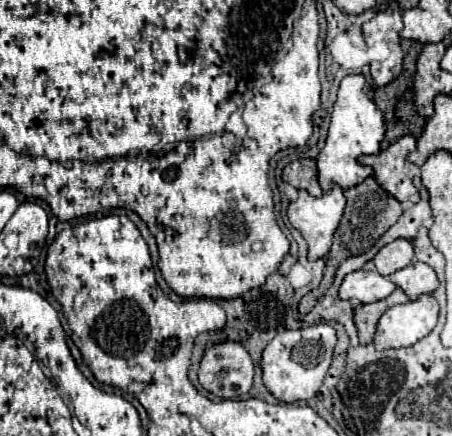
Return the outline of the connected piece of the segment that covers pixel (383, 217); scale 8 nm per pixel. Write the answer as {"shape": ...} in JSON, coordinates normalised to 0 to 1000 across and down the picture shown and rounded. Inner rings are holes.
{"shape":[[[825,406],[808,411],[799,424],[785,424],[785,429],[768,433],[763,447],[768,447],[768,484],[759,489],[759,502],[754,502],[750,525],[746,525],[746,534],[741,534],[741,557],[737,557],[737,567],[732,567],[732,576],[728,576],[728,585],[723,585],[723,608],[719,608],[715,644],[710,644],[710,654],[701,658],[701,667],[697,667],[692,677],[675,677],[675,681],[666,686],[666,695],[662,695],[662,718],[666,718],[666,722],[684,718],[684,713],[697,704],[697,695],[706,690],[706,681],[719,677],[719,667],[732,658],[732,649],[737,649],[737,640],[741,640],[741,622],[750,617],[750,608],[754,608],[768,589],[777,589],[777,585],[794,585],[794,580],[816,576],[816,571],[830,562],[830,553],[834,553],[834,548],[883,502],[883,493],[892,489],[887,466],[883,466],[869,447],[861,447]]]}

